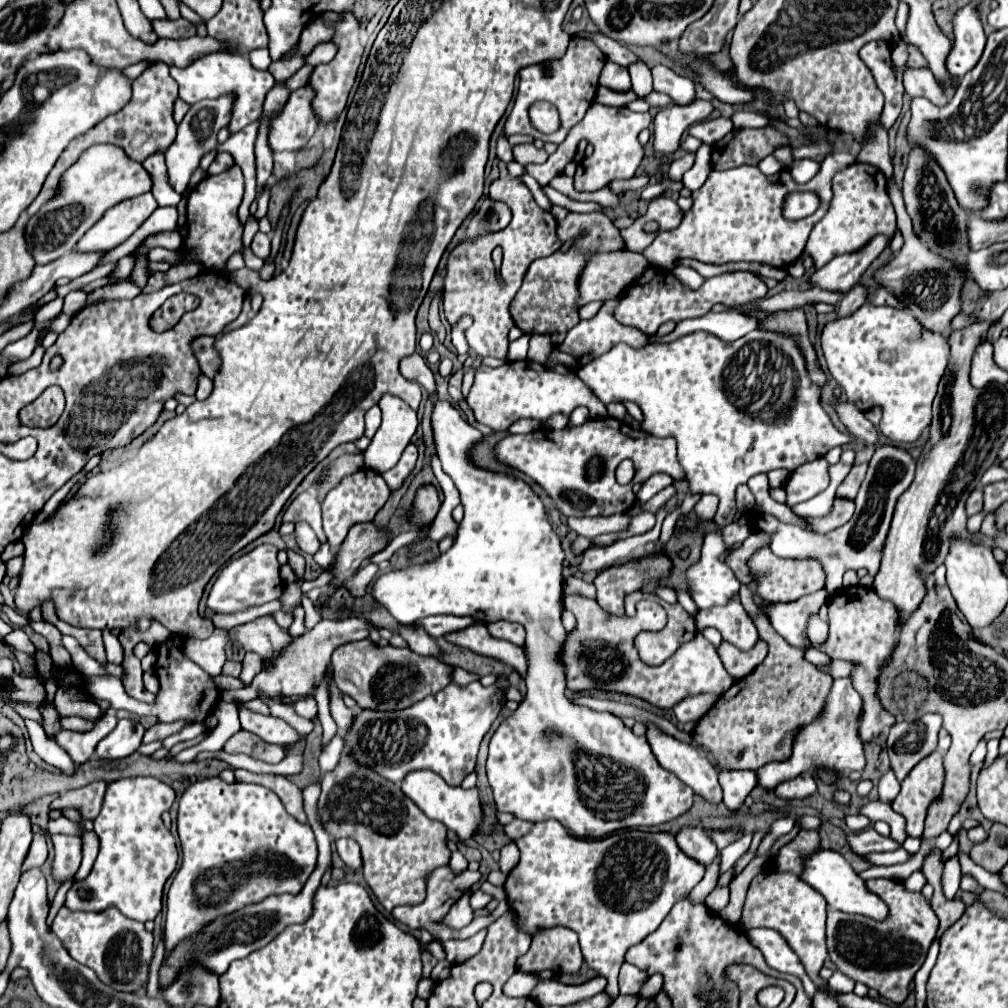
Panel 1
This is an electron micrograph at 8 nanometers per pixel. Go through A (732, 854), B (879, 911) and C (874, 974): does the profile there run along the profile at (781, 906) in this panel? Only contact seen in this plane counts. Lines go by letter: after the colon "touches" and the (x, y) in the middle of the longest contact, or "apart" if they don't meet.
A: apart
B: touches (815, 889)
C: touches (825, 934)

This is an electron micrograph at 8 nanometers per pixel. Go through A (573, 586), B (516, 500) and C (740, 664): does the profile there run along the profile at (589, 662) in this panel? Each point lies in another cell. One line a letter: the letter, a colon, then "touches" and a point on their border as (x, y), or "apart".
A: touches (580, 595)
B: touches (559, 662)
C: touches (725, 667)

